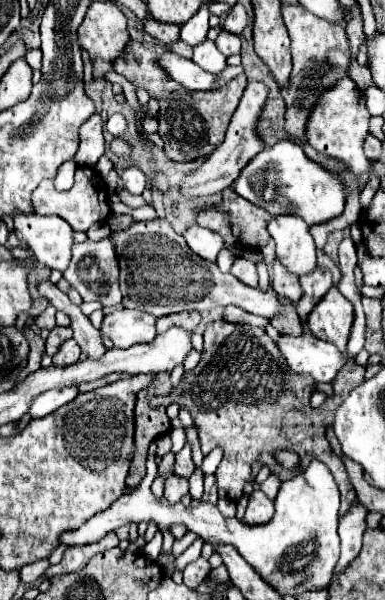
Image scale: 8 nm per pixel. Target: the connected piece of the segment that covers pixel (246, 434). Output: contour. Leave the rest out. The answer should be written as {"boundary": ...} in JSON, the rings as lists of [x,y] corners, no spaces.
{"boundary":[[[220,319],[206,325],[202,359],[196,369],[184,373],[180,383],[172,387],[166,397],[154,397],[150,407],[168,407],[176,399],[176,403],[188,409],[194,419],[202,453],[208,455],[214,447],[222,447],[224,457],[216,469],[220,497],[230,501],[238,501],[242,497],[244,485],[254,479],[254,461],[262,461],[272,475],[282,481],[292,479],[296,471],[286,471],[274,461],[276,449],[290,449],[300,455],[300,469],[304,469],[312,459],[320,459],[328,465],[342,495],[340,511],[346,511],[356,501],[356,491],[348,481],[348,473],[344,471],[340,457],[330,449],[326,427],[334,423],[336,409],[362,381],[364,367],[348,361],[334,381],[334,397],[328,397],[322,407],[314,409],[310,405],[310,397],[316,389],[314,379],[310,375],[292,373],[288,365],[282,363],[282,353],[264,329],[236,327]]]}

